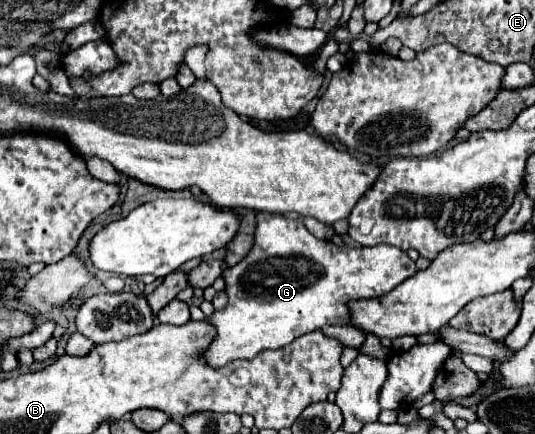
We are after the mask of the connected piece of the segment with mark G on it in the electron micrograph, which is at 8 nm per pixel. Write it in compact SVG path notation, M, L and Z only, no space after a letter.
M256 212L256 218L258 230L250 254L240 264L228 268L226 274L222 274L222 278L226 280L228 306L220 312L214 312L212 316L204 316L200 307L190 306L192 320L206 320L214 324L218 330L218 336L214 338L210 350L206 350L206 362L212 362L212 366L224 366L226 362L238 358L250 360L262 350L278 350L282 346L292 344L296 338L324 326L348 326L352 316L348 304L352 300L388 294L392 288L396 288L398 284L416 274L416 266L408 258L408 254L394 246L386 244L370 248L336 246L330 240L318 240L316 236L312 236L306 230L302 218L292 220L280 214L274 216L266 212Z

